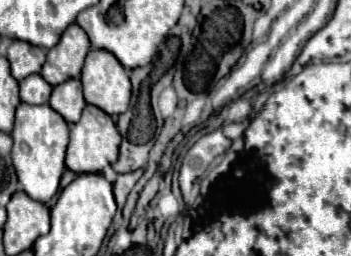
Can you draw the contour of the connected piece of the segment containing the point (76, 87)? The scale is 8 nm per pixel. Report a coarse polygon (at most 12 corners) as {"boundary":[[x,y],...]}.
{"boundary":[[79,79],[53,87],[49,105],[77,123],[87,105]]}

